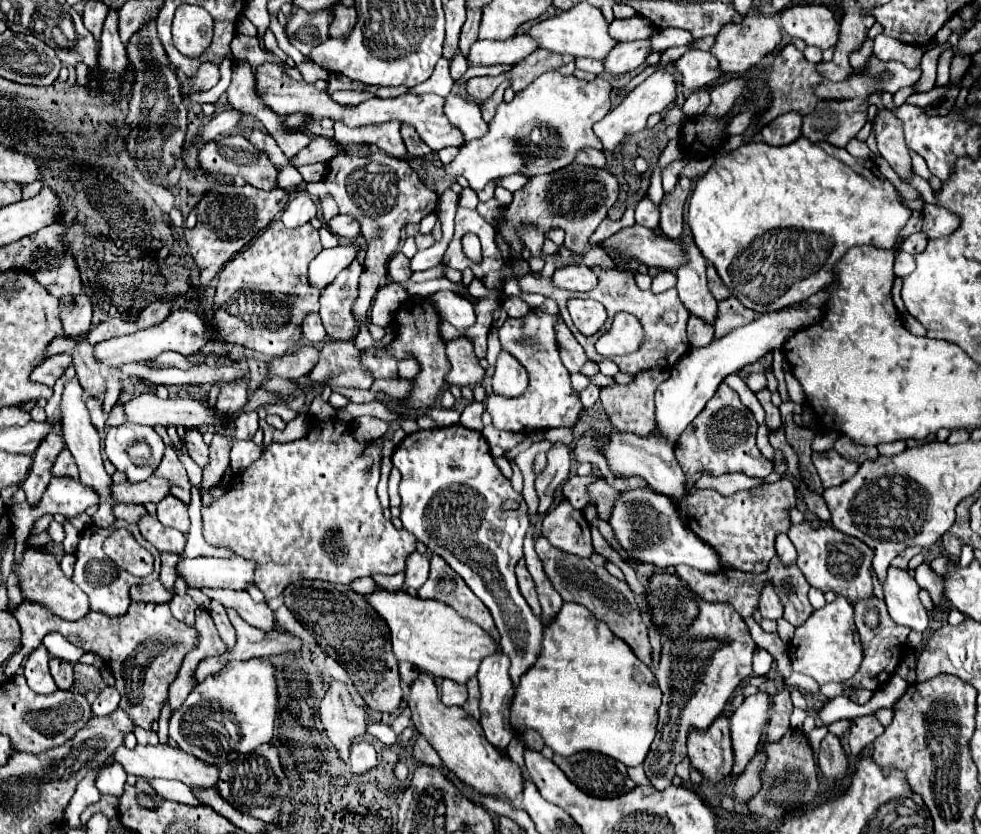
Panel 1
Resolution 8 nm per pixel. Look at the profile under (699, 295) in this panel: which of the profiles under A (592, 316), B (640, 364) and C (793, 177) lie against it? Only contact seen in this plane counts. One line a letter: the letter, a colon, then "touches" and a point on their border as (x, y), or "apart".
A: apart
B: touches (682, 302)
C: touches (697, 246)

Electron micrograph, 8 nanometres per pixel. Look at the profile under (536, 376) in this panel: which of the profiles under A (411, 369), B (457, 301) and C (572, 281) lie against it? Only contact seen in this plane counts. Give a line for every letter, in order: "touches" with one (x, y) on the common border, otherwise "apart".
A: apart
B: apart
C: apart

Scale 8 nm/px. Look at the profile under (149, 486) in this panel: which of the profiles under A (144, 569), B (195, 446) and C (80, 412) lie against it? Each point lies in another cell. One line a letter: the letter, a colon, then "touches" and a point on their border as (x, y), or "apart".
A: apart
B: apart
C: touches (112, 494)

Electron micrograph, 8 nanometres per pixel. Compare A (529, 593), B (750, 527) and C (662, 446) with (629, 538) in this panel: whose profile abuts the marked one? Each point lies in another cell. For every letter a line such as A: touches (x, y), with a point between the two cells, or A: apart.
A: apart
B: touches (707, 543)
C: touches (661, 493)

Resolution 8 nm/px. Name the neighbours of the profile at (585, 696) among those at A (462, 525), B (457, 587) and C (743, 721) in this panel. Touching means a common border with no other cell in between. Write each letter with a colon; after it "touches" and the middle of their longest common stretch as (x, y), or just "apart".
A: touches (535, 658)
B: apart
C: apart

